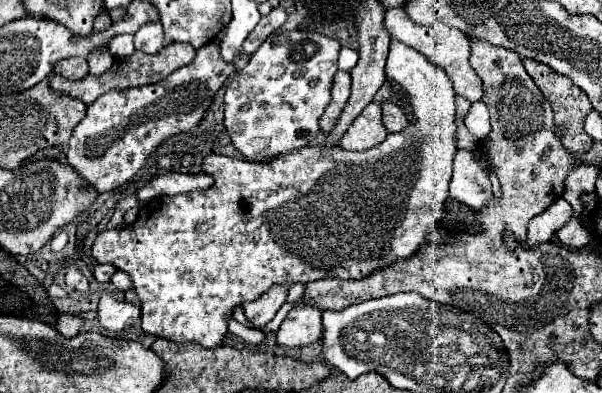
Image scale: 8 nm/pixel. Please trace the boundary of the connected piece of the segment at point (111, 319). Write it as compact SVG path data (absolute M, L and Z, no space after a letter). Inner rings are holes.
M103 294L99 300L97 318L105 330L121 332L139 322L139 308L127 302L119 302L109 294Z

